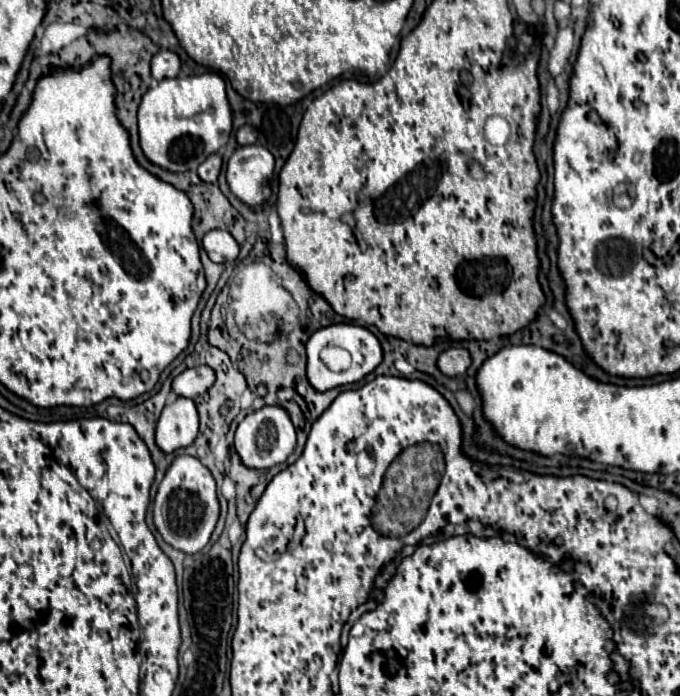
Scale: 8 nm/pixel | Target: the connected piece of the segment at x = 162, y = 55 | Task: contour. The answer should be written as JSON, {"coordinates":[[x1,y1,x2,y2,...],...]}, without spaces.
{"coordinates":[[159,51,151,61,151,75,161,81,167,77,177,77,181,71,181,61,173,51]]}

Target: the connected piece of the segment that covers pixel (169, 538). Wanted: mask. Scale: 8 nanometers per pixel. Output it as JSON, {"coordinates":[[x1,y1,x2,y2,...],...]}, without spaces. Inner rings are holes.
{"coordinates":[[191,455,175,457,159,483,153,501,153,523,163,541,183,553,199,553,207,543,219,519,219,499,211,471]]}

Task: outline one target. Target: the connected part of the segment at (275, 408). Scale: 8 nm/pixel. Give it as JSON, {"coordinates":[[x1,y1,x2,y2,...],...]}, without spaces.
{"coordinates":[[265,405,257,411,251,411,235,431,235,449,243,461,243,465,251,469,269,469,273,465,283,463,295,449,295,427,291,423,289,411,279,405]]}

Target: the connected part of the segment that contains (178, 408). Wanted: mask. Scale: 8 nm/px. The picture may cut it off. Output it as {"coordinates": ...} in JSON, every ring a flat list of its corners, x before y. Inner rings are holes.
{"coordinates":[[173,397,157,423,155,441,163,453,187,447,193,443,199,429,199,415,195,401,189,397]]}

